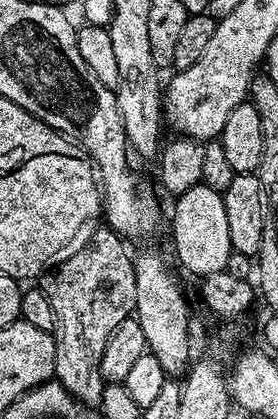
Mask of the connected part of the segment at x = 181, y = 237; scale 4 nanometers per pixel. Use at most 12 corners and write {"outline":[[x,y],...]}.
{"outline":[[202,184],[176,195],[176,261],[196,276],[233,253],[223,194]]}

